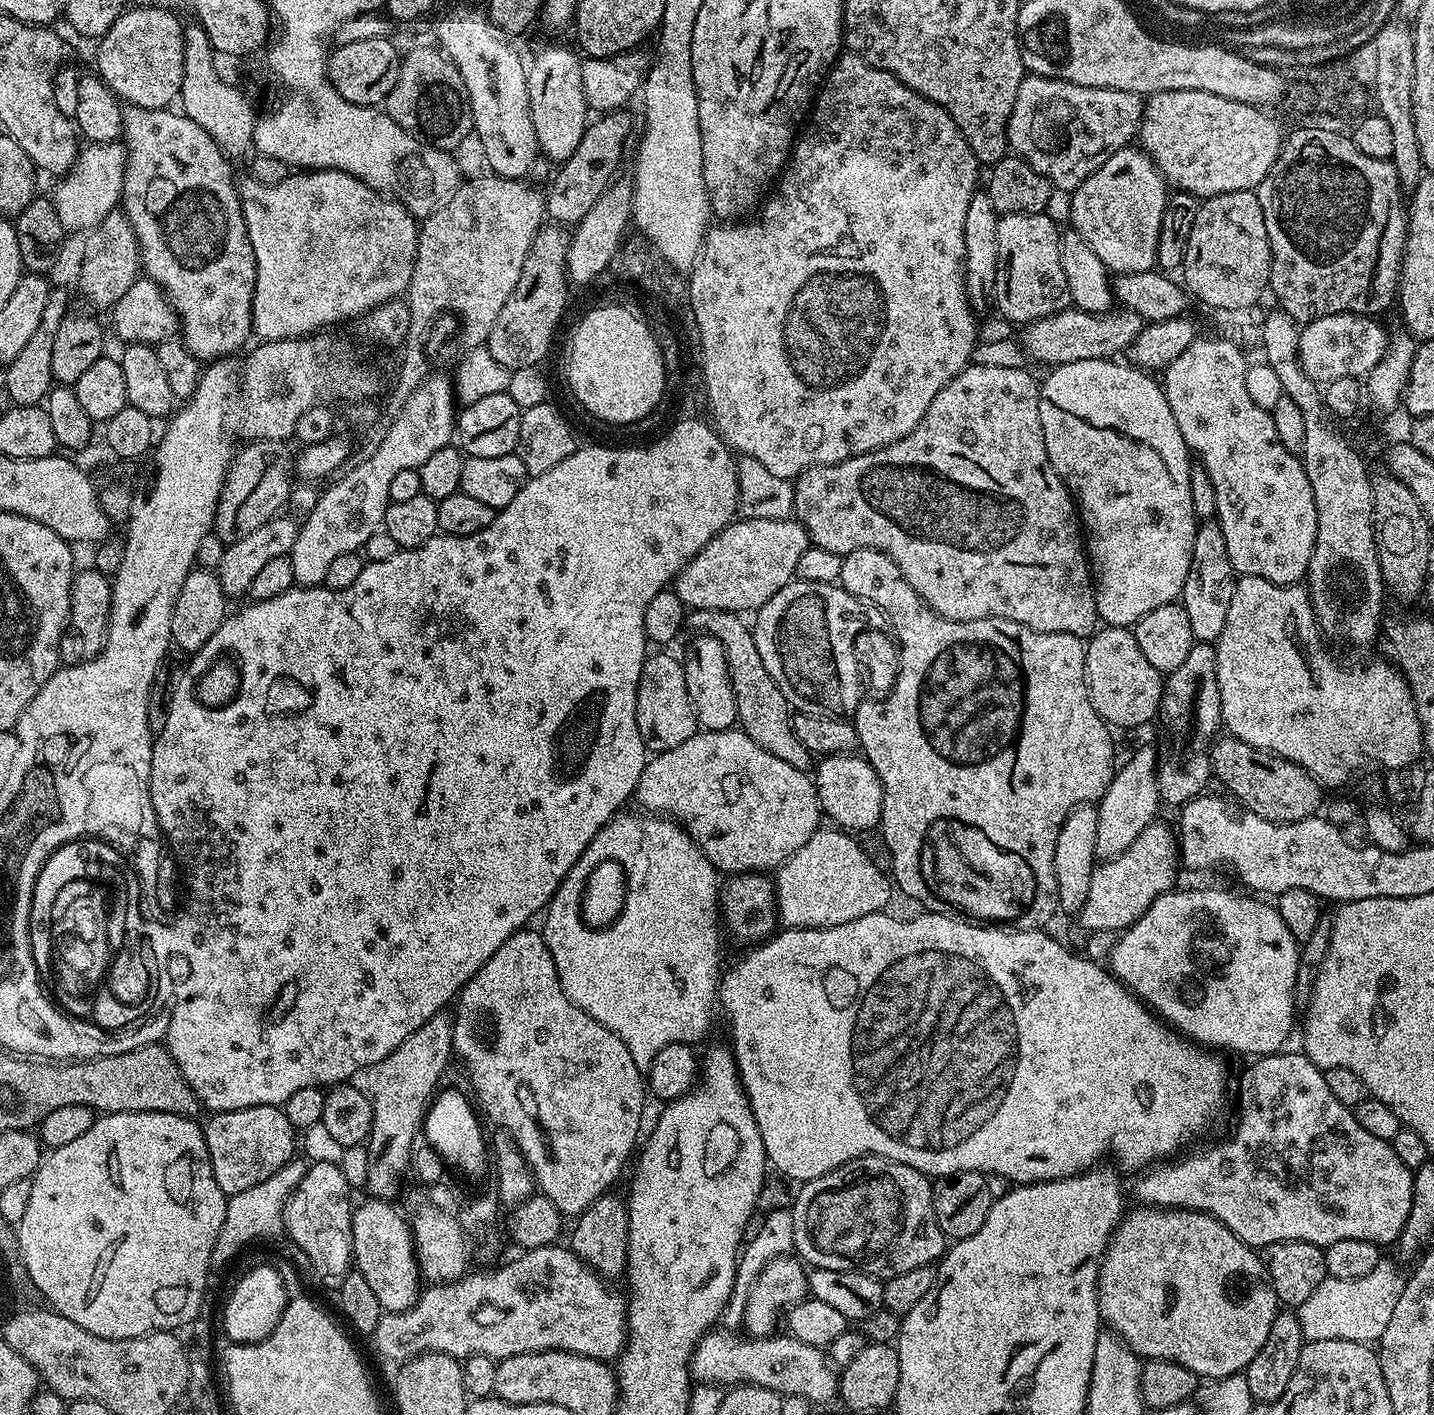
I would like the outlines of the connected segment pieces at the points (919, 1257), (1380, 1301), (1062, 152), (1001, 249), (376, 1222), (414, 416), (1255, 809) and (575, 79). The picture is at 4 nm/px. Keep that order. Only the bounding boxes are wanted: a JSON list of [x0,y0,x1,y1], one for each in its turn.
[[790,1154,946,1278],[1296,1258,1406,1344],[1008,74,1145,194],[994,213,1072,326],[352,1198,422,1312],[290,375,458,587],[1210,734,1322,824],[526,44,590,162]]

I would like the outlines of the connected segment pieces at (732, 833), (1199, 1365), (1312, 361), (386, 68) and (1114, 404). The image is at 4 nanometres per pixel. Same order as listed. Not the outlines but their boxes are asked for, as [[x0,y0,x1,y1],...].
[[634,727,822,874],[1098,1206,1278,1381],[1298,312,1390,386],[326,38,402,108],[1040,359,1198,628]]

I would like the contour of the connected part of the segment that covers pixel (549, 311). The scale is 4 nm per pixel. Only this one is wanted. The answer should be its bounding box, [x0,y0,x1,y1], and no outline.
[486,226,570,370]

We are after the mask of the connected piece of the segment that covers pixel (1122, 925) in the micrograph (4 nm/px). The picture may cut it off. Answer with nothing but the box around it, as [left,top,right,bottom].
[1078,822,1178,933]

